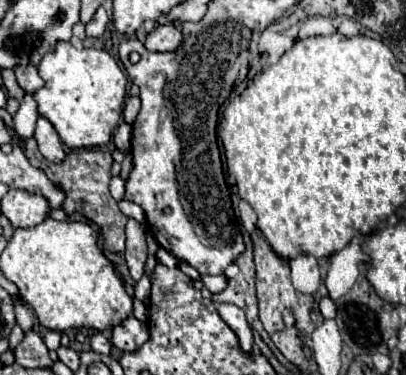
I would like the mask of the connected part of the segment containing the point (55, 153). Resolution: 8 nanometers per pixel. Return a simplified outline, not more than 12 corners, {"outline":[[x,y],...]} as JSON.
{"outline":[[39,115],[33,137],[45,159],[65,157],[55,127]]}

